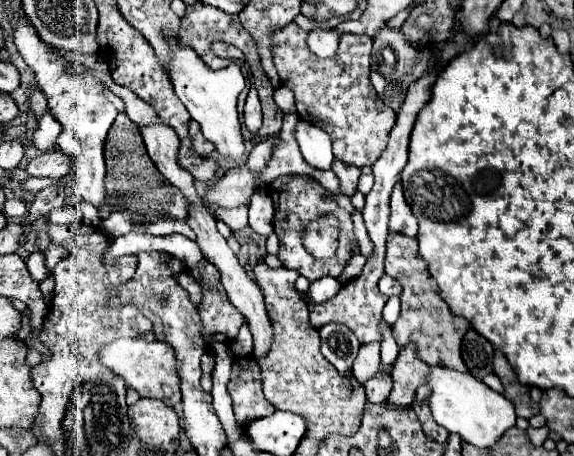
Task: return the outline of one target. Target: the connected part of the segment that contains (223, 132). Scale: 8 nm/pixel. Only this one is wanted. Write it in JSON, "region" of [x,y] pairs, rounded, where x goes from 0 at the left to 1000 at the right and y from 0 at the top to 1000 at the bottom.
{"region":[[[312,90],[301,94],[301,134],[298,134],[298,178],[315,226],[326,235],[336,265],[347,270],[354,300],[375,318],[378,340],[402,366],[427,362],[430,318],[420,296],[420,270],[413,252],[413,213],[427,191],[427,169],[413,138],[402,138],[392,151],[364,151],[329,103],[319,103]]]}

